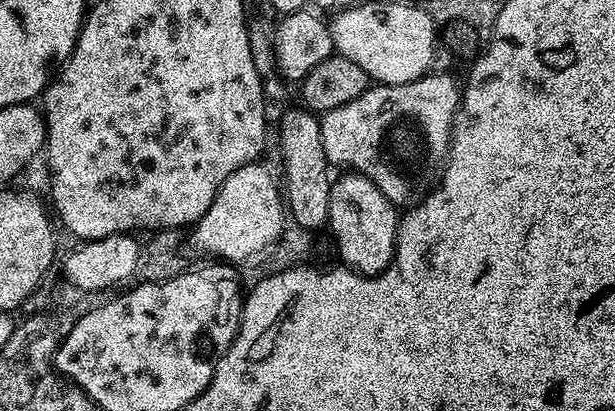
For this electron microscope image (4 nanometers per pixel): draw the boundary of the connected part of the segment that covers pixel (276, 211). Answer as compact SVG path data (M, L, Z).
M254 163L239 167L239 171L223 182L211 207L196 222L193 241L203 252L214 253L217 256L214 258L238 263L263 252L280 233L282 236L286 225L287 213L278 182L277 185L273 182L272 175L261 163Z

